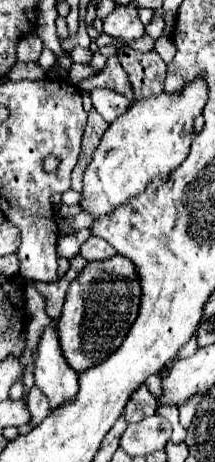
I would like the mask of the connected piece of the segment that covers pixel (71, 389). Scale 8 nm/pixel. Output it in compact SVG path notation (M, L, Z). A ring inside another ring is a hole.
M52 320L40 334L38 356L34 360L34 384L48 396L50 408L60 406L62 400L74 398L78 392L78 374L62 356L56 324Z

